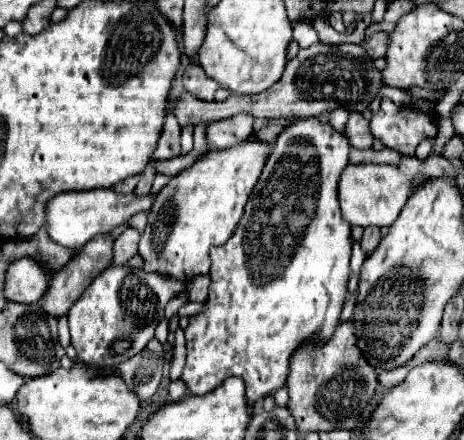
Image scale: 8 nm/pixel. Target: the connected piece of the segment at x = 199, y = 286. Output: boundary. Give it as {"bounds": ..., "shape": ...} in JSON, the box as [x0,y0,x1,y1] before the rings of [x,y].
{"bounds":[189,276,209,302],"shape":[[[197,276],[195,280],[189,282],[189,302],[205,302],[207,300],[207,290],[209,290],[209,276]]]}

